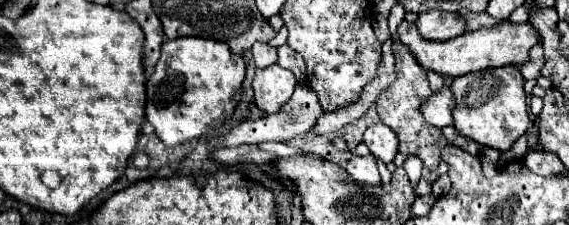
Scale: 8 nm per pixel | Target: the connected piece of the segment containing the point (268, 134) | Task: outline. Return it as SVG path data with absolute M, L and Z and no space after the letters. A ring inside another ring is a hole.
M297 86L291 100L283 106L281 112L265 116L265 118L259 118L259 120L247 120L247 122L241 122L239 126L233 126L231 132L227 132L225 136L211 138L209 140L209 150L219 150L219 148L225 148L225 146L241 146L241 144L261 144L261 142L269 142L269 140L287 142L287 140L291 140L295 136L303 136L303 134L311 132L313 126L315 126L315 120L321 114L323 114L323 110L319 106L319 100L317 100L315 92L311 88Z

